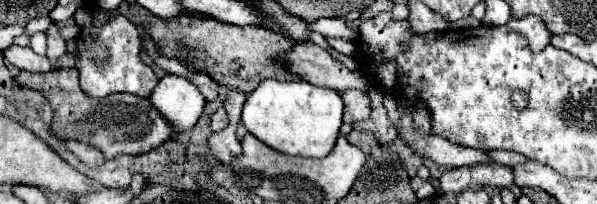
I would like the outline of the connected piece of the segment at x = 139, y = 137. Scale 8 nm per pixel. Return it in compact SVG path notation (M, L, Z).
M62 68L46 74L32 74L32 72L20 72L16 78L18 84L38 90L48 98L54 110L52 120L52 132L60 140L80 140L86 144L96 146L102 150L106 160L118 158L118 156L140 156L148 150L154 150L156 146L162 146L164 142L174 138L174 128L168 124L168 120L152 106L150 100L132 96L132 94L112 94L104 100L96 100L86 96L80 90L78 84L78 70L76 68Z

